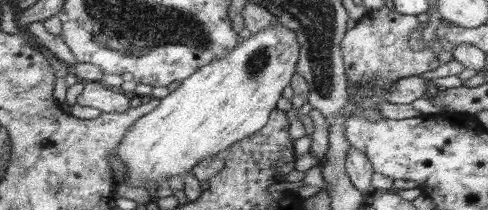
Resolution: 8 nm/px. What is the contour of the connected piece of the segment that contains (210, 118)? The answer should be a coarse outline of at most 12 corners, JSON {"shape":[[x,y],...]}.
{"shape":[[242,36],[126,131],[125,185],[166,185],[262,131],[302,43]]}

